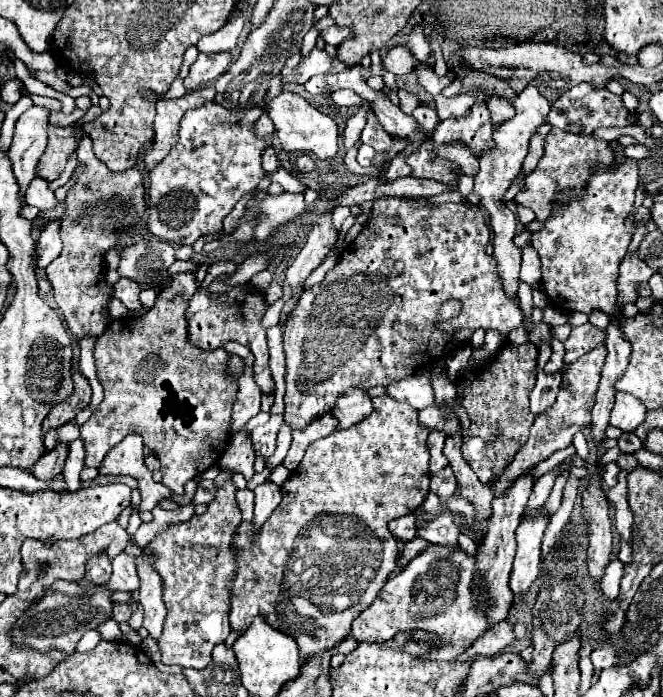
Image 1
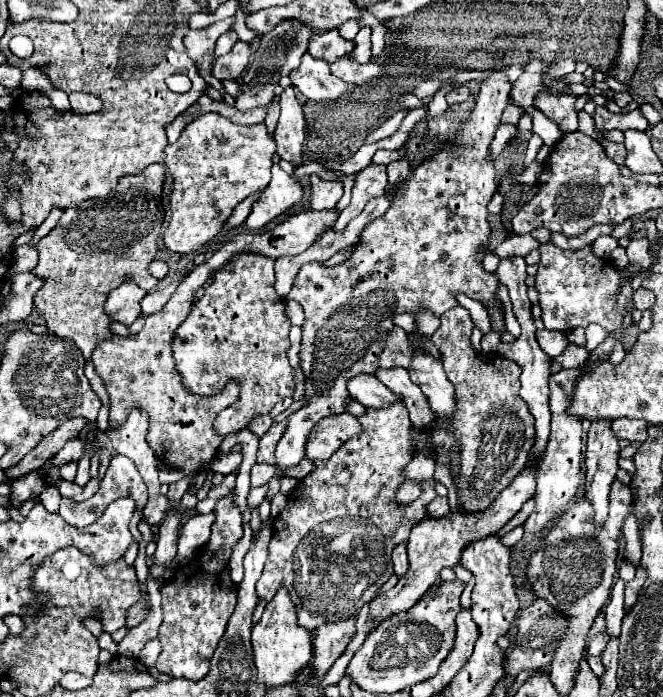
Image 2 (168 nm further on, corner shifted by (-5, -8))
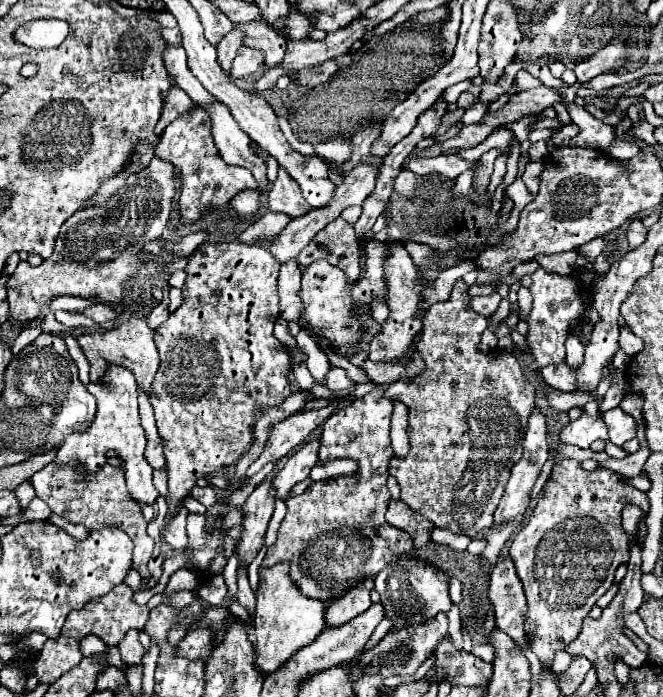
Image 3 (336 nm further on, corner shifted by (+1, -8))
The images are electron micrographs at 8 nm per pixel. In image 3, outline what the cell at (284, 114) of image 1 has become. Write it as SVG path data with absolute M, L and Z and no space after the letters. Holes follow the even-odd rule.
M280 167L278 179L268 195L268 209L274 213L286 213L290 219L310 213L310 205L304 201L298 184Z

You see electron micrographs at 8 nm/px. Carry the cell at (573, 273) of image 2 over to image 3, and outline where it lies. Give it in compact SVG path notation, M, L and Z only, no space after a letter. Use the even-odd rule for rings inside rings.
M542 267L532 275L532 287L530 293L534 297L534 305L528 313L528 317L524 319L528 323L528 335L526 335L526 343L530 349L512 349L512 355L530 371L530 373L538 373L540 369L544 369L546 365L558 365L566 361L566 347L564 341L568 337L568 325L572 319L582 319L584 315L584 301L582 301L582 285L576 283L576 279L572 275L560 277L560 275L552 275L546 273Z

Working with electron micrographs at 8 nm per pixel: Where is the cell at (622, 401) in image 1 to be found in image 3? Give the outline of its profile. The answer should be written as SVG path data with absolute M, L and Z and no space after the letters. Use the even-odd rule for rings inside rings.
M620 407L616 409L610 409L602 415L606 427L608 427L608 437L614 445L624 445L626 441L634 439L636 437L636 421L624 413Z

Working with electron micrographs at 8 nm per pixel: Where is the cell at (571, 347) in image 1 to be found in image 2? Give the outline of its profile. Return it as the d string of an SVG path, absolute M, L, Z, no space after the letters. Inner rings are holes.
M570 343L562 355L554 357L552 361L552 373L556 371L562 371L562 369L572 369L572 367L582 367L584 361L588 359L588 351L584 345L576 345L576 343Z

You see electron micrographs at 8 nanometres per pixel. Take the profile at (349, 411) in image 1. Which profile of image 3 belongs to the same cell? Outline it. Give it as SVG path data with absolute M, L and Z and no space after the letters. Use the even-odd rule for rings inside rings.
M314 439L302 445L302 449L298 449L294 455L288 457L288 461L272 479L272 489L276 491L276 499L286 501L292 487L310 475L310 469L318 461L318 445L320 445L320 439Z

